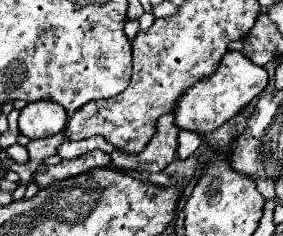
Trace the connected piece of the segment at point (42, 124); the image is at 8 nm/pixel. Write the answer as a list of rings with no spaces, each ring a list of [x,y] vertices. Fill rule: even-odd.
[[[38,100],[30,102],[20,110],[18,128],[24,136],[30,140],[38,138],[50,138],[66,128],[68,116],[62,106],[50,102],[50,100]]]

